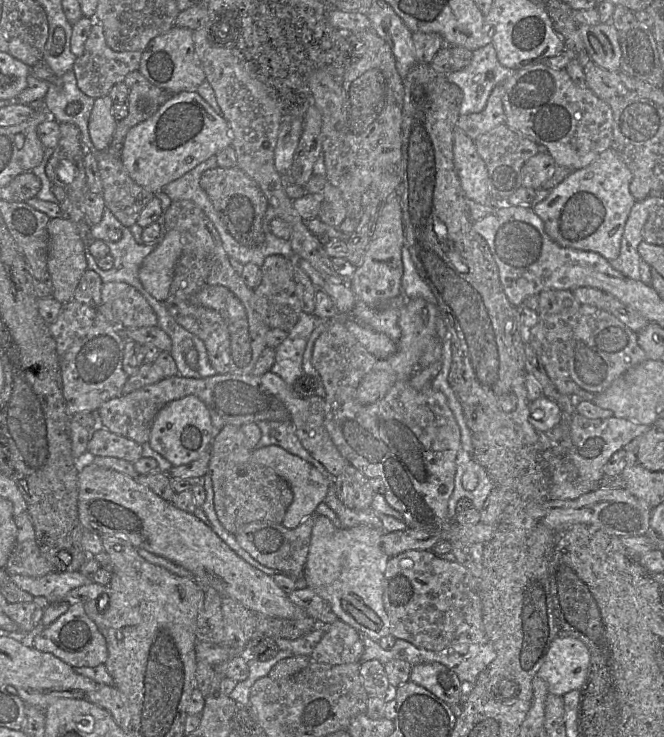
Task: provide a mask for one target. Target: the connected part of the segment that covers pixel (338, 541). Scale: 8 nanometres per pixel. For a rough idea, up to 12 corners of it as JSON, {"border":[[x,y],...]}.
{"border":[[316,515],[302,576],[338,620],[390,632],[384,533]]}

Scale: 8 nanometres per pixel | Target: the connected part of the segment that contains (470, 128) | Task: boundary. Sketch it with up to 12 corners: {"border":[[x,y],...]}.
{"border":[[503,84],[479,113],[460,115],[457,126],[472,140],[506,123]]}

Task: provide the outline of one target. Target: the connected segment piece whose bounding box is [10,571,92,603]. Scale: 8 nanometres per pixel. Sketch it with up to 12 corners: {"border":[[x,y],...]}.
{"border":[[79,571],[41,577],[10,574],[22,590],[50,603],[92,582]]}

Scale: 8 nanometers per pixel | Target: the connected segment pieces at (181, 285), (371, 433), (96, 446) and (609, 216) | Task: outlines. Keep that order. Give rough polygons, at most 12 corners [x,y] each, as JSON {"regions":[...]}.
{"regions":[[[190,200],[164,304],[218,374],[251,374],[270,328]],[[328,320],[312,365],[336,448],[407,528],[448,528],[460,430],[446,396],[396,382]],[[98,426],[87,456],[116,457],[134,463],[142,445]],[[610,147],[532,209],[560,246],[620,254],[637,202]]]}

